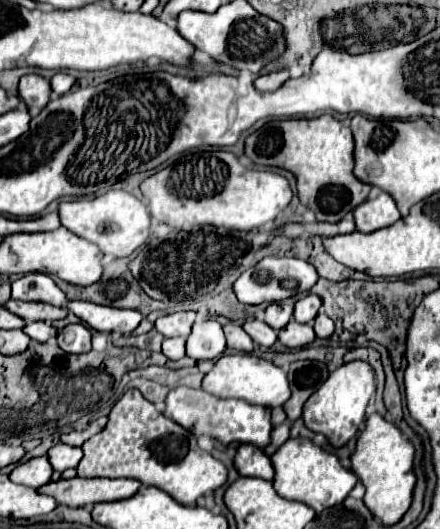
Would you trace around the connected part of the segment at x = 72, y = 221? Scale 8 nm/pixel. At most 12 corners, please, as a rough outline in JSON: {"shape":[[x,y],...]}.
{"shape":[[127,191],[61,201],[65,229],[127,257],[149,235],[147,205]]}

